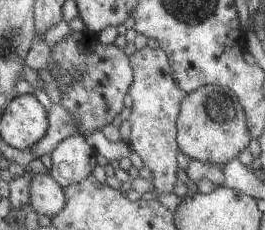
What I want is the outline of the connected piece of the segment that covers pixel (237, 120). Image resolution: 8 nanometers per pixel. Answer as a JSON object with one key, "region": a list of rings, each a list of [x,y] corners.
{"region":[[[205,84],[190,91],[181,99],[176,117],[176,142],[179,151],[188,159],[205,163],[222,164],[237,158],[237,153],[249,141],[245,125],[244,108],[240,100],[227,88]]]}

